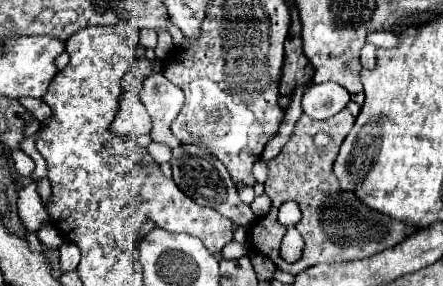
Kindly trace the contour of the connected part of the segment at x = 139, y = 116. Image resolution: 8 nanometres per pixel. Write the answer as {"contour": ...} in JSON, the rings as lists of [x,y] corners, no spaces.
{"contour":[[[146,58],[137,59],[131,69],[125,73],[122,79],[122,97],[120,97],[120,109],[114,121],[110,123],[112,135],[126,135],[132,138],[139,146],[146,148],[151,143],[150,115],[142,107],[140,91],[142,82],[152,72],[152,65]]]}

